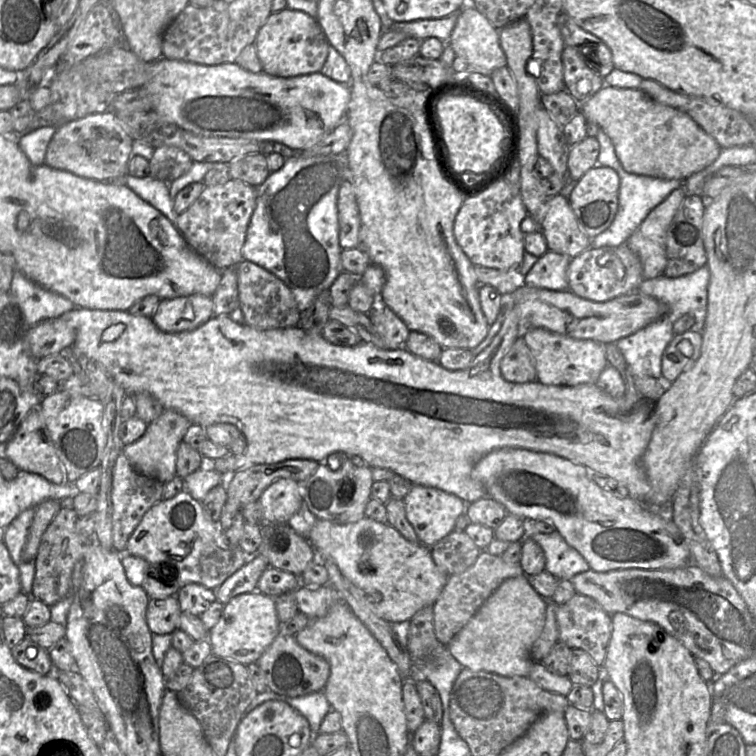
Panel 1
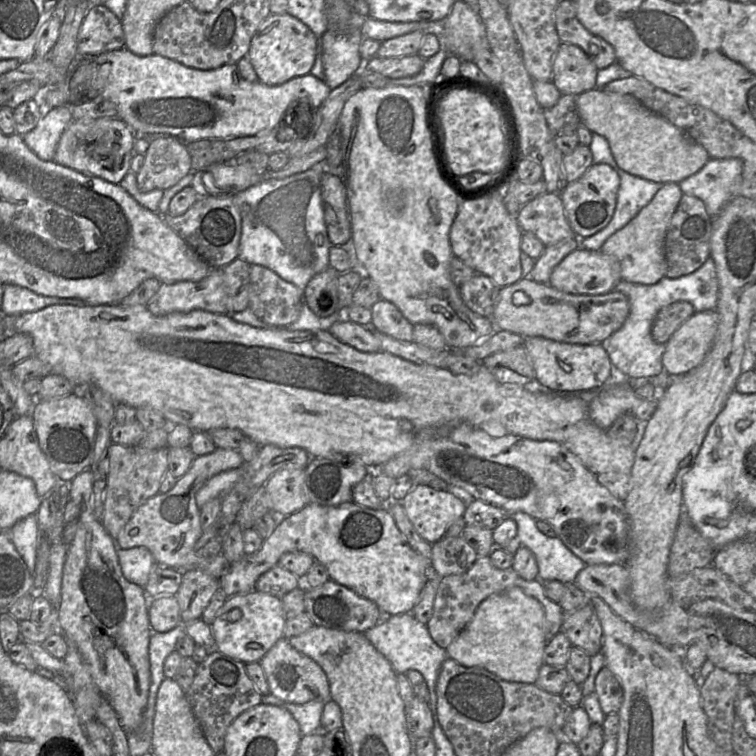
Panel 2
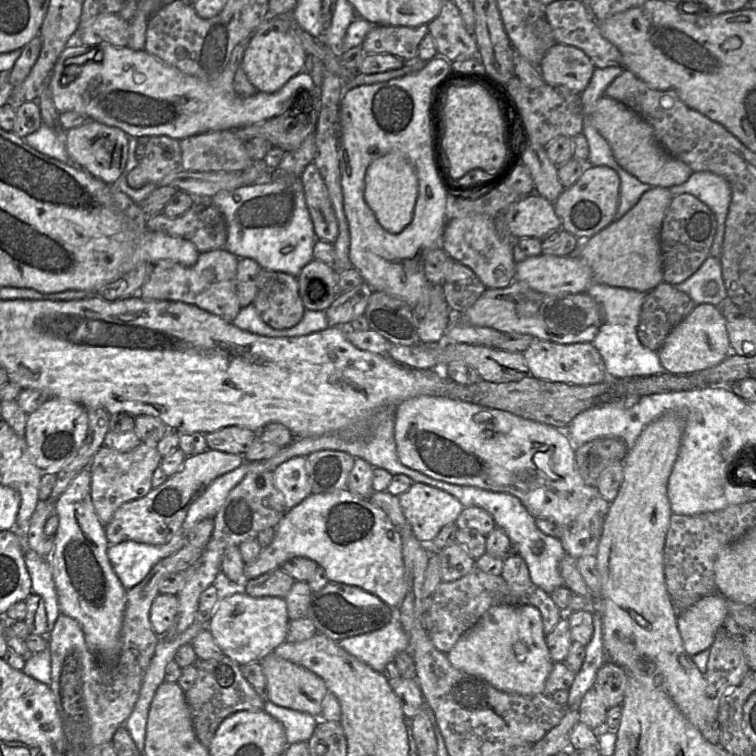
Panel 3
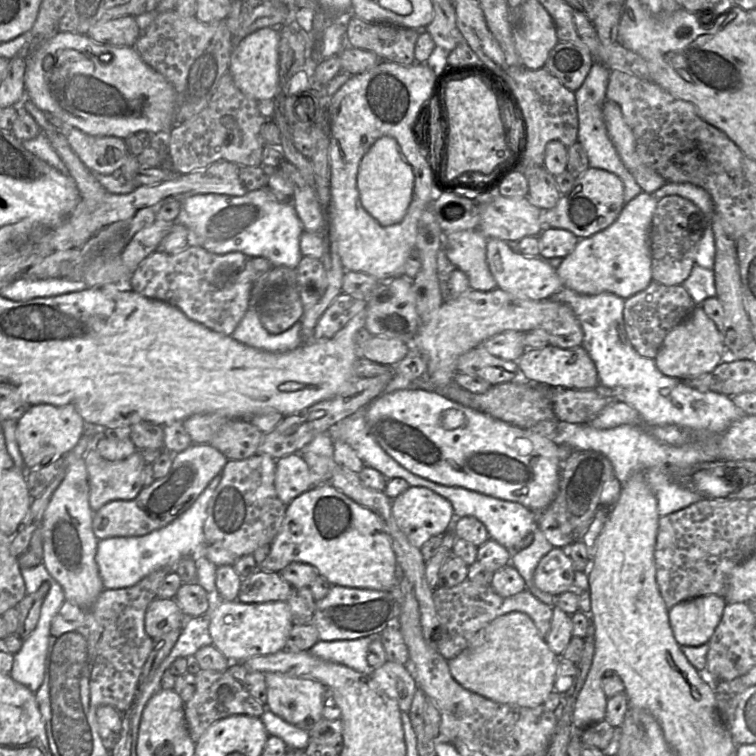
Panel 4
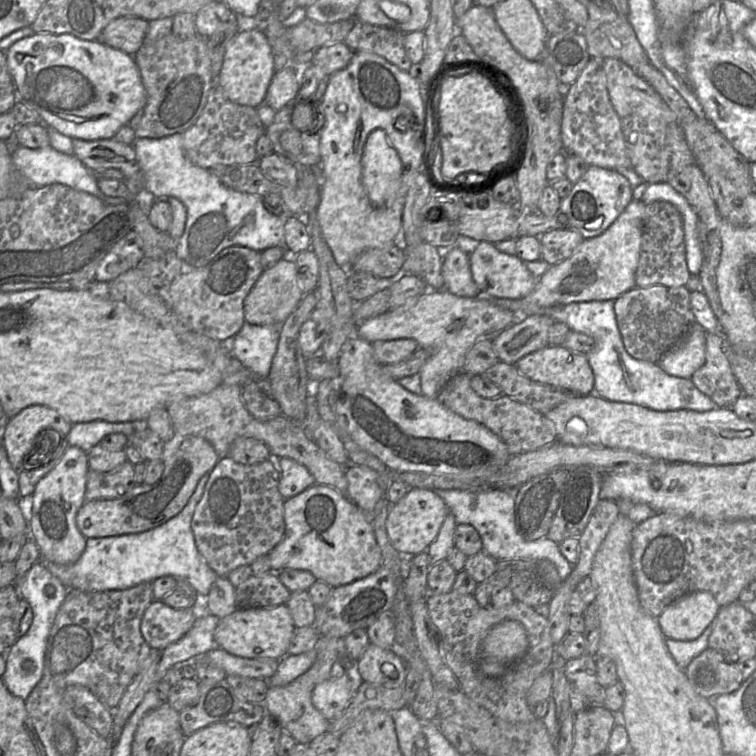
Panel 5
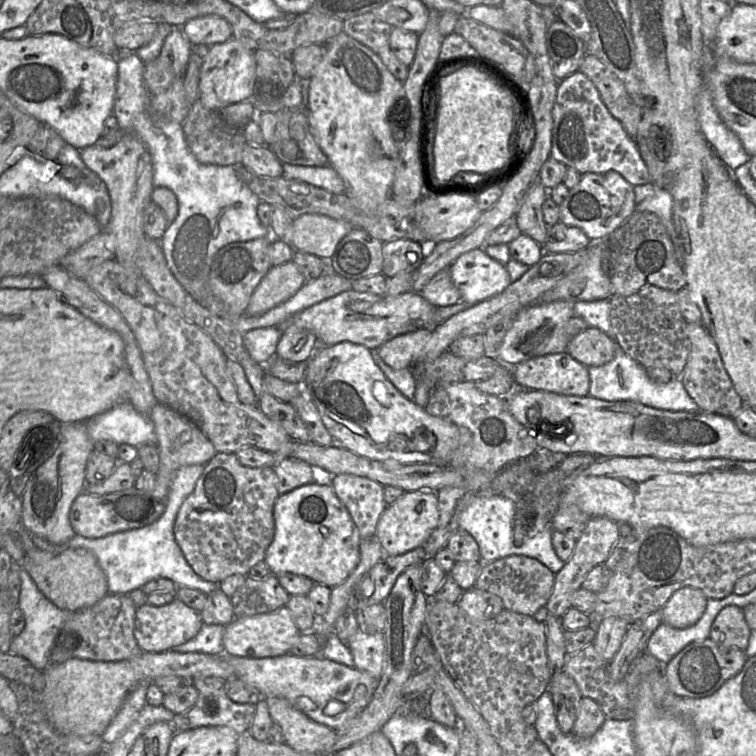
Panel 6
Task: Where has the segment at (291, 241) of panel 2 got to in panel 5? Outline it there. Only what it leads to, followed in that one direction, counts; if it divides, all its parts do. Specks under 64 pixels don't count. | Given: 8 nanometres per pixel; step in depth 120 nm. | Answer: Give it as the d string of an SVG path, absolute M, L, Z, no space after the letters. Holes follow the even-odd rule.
M182 134L157 139L138 137L132 147L144 175L145 193L161 200L177 198L186 208L185 229L174 247L175 254L184 262L203 267L231 246L243 246L258 252L285 247L286 216L269 213L262 196L231 190L223 186L212 171L191 163L183 147Z

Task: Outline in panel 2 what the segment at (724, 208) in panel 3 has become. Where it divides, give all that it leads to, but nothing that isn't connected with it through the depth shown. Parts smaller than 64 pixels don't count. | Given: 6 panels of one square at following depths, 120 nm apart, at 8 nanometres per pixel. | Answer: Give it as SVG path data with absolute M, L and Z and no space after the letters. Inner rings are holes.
M739 158L710 159L697 173L678 184L684 194L701 199L709 215L715 218L730 199L739 196L737 189L743 179L742 171L743 162Z

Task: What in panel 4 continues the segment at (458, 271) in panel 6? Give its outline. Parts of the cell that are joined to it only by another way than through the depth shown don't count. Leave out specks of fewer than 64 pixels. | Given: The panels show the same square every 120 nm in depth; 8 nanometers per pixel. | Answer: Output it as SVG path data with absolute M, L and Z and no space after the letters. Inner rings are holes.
M487 238L486 259L489 270L494 277L497 288L523 300L543 300L556 294L564 285L556 268L546 263L539 256L525 256L514 253L506 241L497 238Z

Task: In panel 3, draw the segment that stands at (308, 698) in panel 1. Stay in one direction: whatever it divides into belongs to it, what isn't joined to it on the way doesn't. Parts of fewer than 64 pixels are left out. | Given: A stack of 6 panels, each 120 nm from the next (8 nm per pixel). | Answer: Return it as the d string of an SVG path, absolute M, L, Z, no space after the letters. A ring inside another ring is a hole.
M270 700L265 701L264 711L283 724L288 744L308 742L320 719L309 713L278 706Z

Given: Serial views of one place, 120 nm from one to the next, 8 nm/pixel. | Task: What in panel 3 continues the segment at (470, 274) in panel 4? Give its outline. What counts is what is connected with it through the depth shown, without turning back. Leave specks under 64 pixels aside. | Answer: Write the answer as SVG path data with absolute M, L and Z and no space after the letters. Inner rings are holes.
M477 214L463 218L448 219L441 239L441 248L451 259L470 268L487 289L506 288L515 281L517 263L514 261L512 244L500 239L493 217Z

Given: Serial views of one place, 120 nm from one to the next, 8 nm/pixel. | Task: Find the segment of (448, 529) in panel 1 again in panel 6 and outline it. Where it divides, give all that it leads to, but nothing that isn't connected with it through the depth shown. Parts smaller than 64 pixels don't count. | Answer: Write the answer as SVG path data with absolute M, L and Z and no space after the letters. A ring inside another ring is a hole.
M405 491L398 500L386 506L377 523L375 537L386 555L404 554L423 546L431 532L437 527L438 521L438 498L435 491Z

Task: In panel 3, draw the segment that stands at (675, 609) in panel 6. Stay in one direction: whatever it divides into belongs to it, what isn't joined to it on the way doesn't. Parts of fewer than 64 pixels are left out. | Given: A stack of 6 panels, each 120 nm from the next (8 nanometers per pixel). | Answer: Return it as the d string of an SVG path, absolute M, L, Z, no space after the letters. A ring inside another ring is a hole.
M718 592L678 611L677 626L690 656L711 647L727 613L728 600Z

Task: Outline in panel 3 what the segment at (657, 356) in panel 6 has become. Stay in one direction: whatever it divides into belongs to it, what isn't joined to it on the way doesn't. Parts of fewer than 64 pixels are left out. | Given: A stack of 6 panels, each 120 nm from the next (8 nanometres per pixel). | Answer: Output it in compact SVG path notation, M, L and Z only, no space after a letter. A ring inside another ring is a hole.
M662 281L646 294L643 302L637 337L641 344L651 351L658 351L670 332L693 310L695 303L674 285Z

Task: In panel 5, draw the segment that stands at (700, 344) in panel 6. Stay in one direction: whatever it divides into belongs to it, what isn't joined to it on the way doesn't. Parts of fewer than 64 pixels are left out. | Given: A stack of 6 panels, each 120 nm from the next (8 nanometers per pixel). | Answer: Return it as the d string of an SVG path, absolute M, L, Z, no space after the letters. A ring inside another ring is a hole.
M707 333L705 363L690 379L719 408L730 408L742 396L742 389L726 357L722 334Z

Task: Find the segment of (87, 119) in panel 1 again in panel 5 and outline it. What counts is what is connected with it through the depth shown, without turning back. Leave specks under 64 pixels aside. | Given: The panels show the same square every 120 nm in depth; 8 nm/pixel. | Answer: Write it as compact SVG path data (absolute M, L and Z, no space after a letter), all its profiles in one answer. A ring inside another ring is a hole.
M73 138L72 144L73 154L88 169L117 169L121 171L131 200L135 200L145 193L144 175L132 145L116 142L112 138L94 141Z

